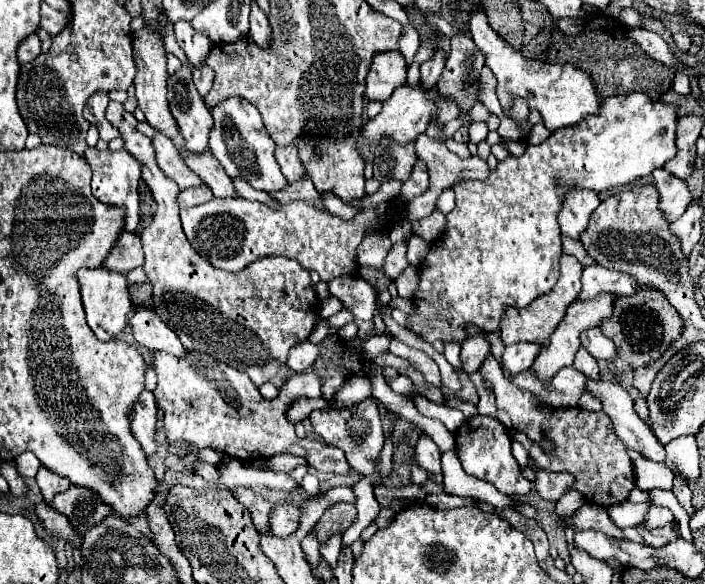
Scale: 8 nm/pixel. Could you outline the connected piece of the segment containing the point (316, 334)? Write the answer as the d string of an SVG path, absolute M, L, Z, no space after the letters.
M320 320L316 326L314 326L314 332L310 334L310 342L314 342L314 344L318 344L318 342L322 342L326 336L330 334L330 330L328 330L328 324L326 324L326 320Z

